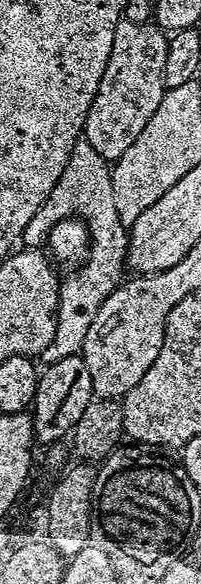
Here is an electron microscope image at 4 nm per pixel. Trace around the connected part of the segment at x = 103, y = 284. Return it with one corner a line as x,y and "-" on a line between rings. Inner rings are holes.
83,136
74,144
70,160
66,160
66,168
62,168
62,176
58,176
58,184
50,188
50,196
46,196
42,208
38,208
38,212
34,212
34,220
26,224
23,241
29,247
39,247
63,218
79,218
84,223
88,230
88,253
76,268
80,270
60,283
54,340
50,340
38,356
44,366
83,351
86,332
90,332
90,324
94,324
98,308
102,308
104,301
121,285
126,274
128,230
126,223
118,220
118,208
114,208
112,167
109,159
98,156

